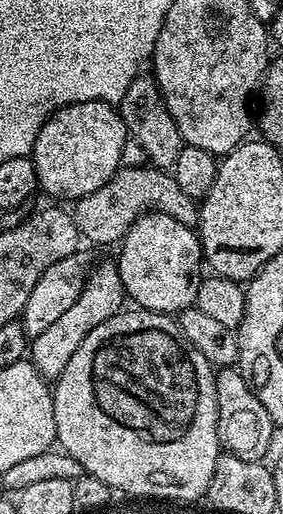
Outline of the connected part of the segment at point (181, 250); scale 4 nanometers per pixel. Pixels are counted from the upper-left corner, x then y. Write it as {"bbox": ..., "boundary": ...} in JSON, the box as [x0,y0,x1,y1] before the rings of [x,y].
{"bbox":[115,212,203,314],"boundary":[[[146,212],[131,226],[131,230],[127,230],[124,240],[120,241],[120,248],[121,253],[115,256],[119,278],[125,287],[126,297],[136,307],[146,308],[148,312],[179,314],[184,308],[196,305],[199,286],[203,279],[203,257],[201,242],[194,229],[183,226],[183,222],[175,222],[175,218],[162,212]]]}

